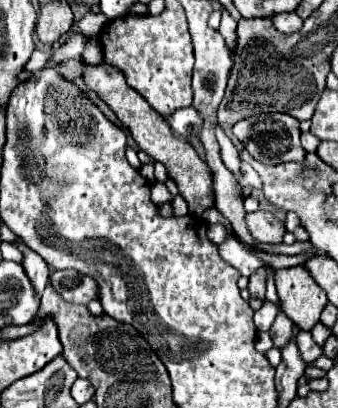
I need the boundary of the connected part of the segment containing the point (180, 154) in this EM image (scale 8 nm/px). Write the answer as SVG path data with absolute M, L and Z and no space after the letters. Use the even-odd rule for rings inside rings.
M84 60L80 62L80 68L82 68L84 84L90 90L94 90L98 94L98 98L102 98L110 106L110 110L118 116L118 120L130 130L138 148L166 166L168 176L174 178L178 188L180 188L180 196L184 196L184 200L188 202L190 214L200 216L204 210L212 208L214 196L212 196L210 168L206 166L204 160L198 158L198 154L194 152L194 148L188 142L174 138L174 134L168 126L168 120L162 118L134 88L130 88L126 84L126 78L122 76L122 70L114 68L112 64L104 64L104 62L100 62L98 66L90 66Z

